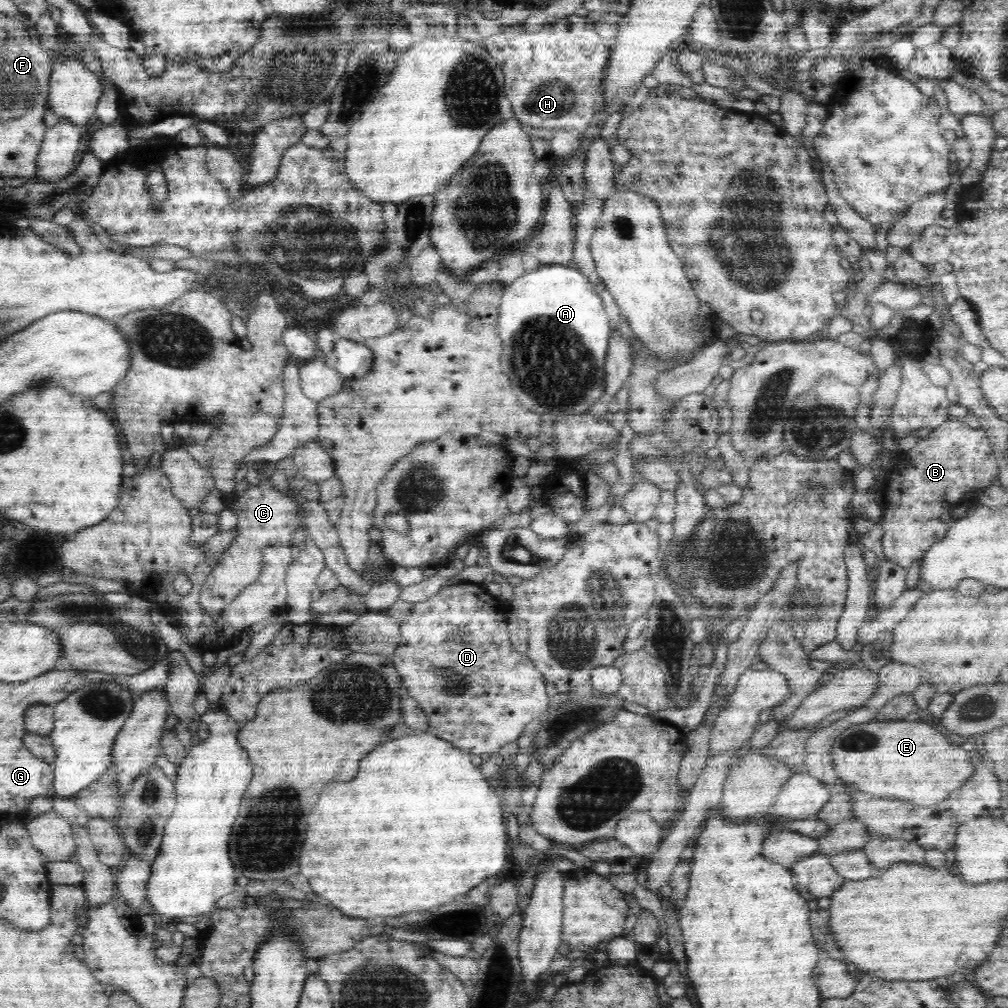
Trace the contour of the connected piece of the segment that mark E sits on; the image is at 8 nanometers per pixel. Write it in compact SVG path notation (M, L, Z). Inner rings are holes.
M868 721L859 725L850 726L843 730L834 739L832 744L832 761L838 778L848 785L858 784L858 790L868 792L878 798L902 798L912 801L918 806L930 806L946 800L950 792L960 788L974 774L972 751L962 749L960 745L948 741L946 733L936 723L929 724L922 721Z

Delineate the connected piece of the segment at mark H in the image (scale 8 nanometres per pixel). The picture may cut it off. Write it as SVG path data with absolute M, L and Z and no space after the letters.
M572 14L561 19L558 19L552 24L542 26L540 30L528 34L521 29L521 25L509 25L507 28L504 28L502 32L484 37L483 44L488 49L488 53L492 56L492 59L500 65L503 76L505 77L505 96L510 100L513 119L519 122L522 126L529 126L537 129L573 129L580 133L583 133L584 130L591 126L593 119L596 119L596 115L599 112L603 112L605 106L604 100L604 81L603 75L605 69L607 68L607 63L610 60L610 54L612 50L616 47L616 42L612 40L605 40L601 34L598 34L595 31L595 25L592 20L588 17L580 17Z

